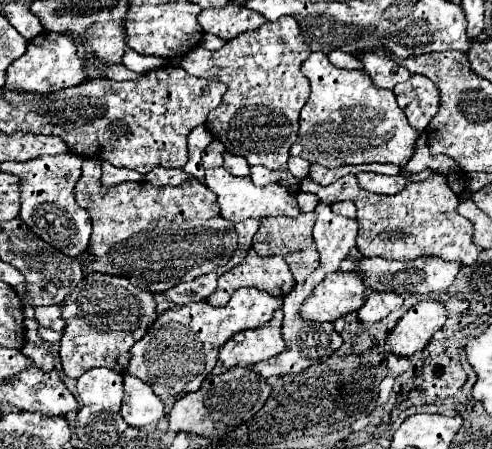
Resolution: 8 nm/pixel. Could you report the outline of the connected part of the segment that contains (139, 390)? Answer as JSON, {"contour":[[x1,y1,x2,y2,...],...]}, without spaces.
{"contour":[[123,376,125,394,121,416,129,426,141,428,151,422,157,422,163,416,163,402,151,392,151,388,135,376]]}

